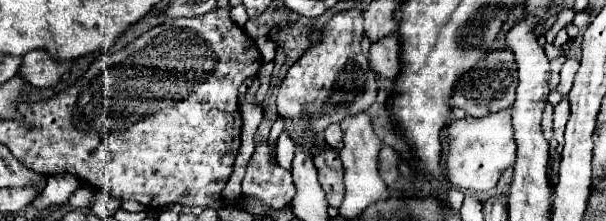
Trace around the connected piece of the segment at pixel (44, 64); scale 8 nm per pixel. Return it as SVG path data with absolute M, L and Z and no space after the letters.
M28 52L22 56L22 64L18 70L18 76L36 86L36 88L54 88L60 82L60 76L70 70L72 64L56 64L46 56L46 52Z

